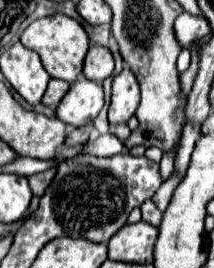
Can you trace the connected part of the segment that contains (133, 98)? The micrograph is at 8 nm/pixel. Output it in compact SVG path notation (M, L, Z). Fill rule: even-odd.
M123 66L123 70L113 78L109 122L125 124L135 114L137 106L139 106L139 84L129 66Z

